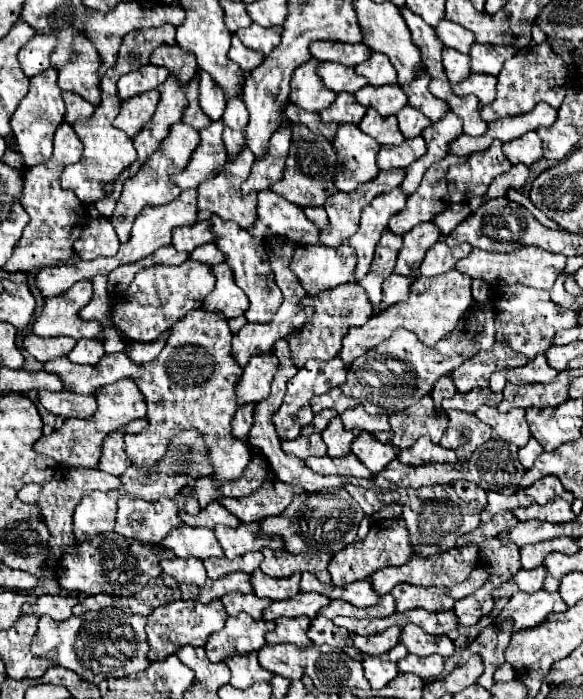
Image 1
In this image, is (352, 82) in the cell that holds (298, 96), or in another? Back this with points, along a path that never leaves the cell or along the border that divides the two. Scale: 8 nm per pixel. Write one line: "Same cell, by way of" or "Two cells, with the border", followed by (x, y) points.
Two cells, with the border (319, 62), (318, 67), (315, 69), (319, 79), (322, 79), (326, 88), (337, 93)

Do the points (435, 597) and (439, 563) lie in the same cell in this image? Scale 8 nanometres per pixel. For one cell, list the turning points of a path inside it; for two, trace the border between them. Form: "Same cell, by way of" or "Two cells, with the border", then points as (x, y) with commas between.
Two cells, with the border (390, 593), (394, 589), (394, 586), (403, 583), (427, 587), (437, 586), (445, 589)

